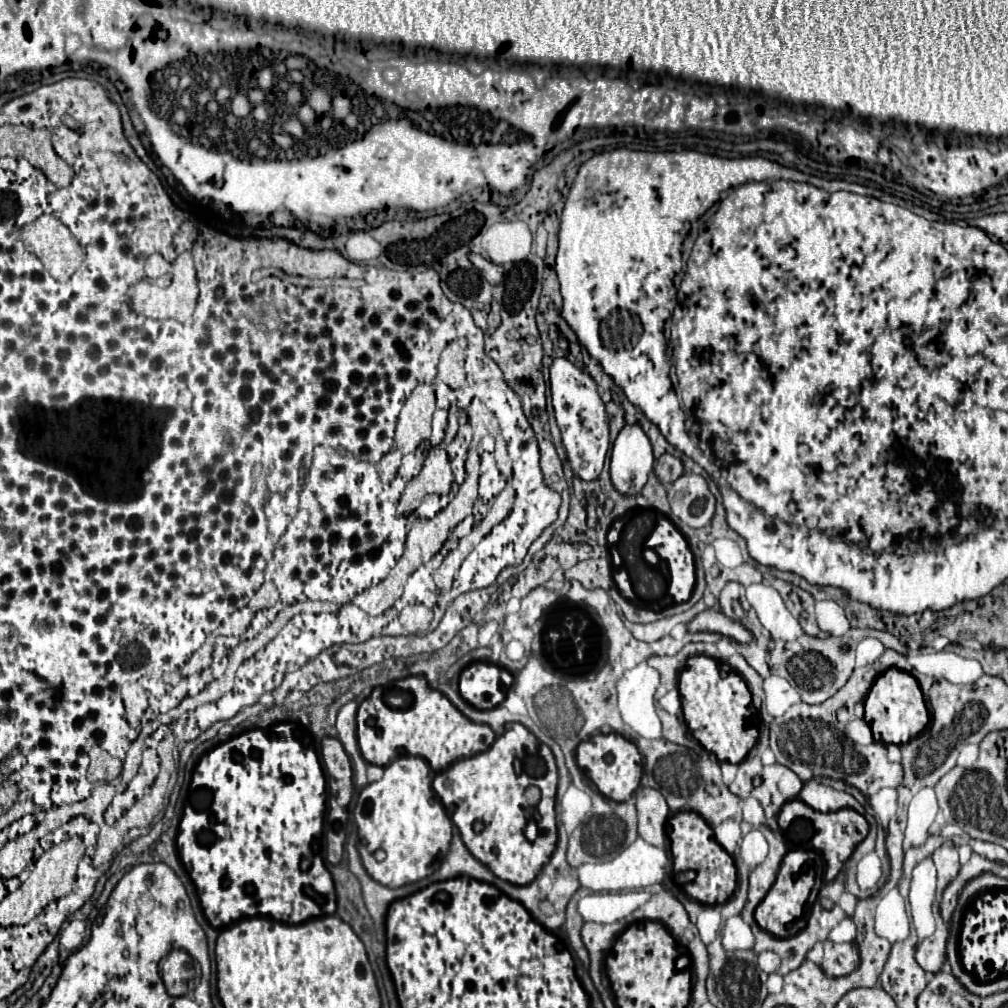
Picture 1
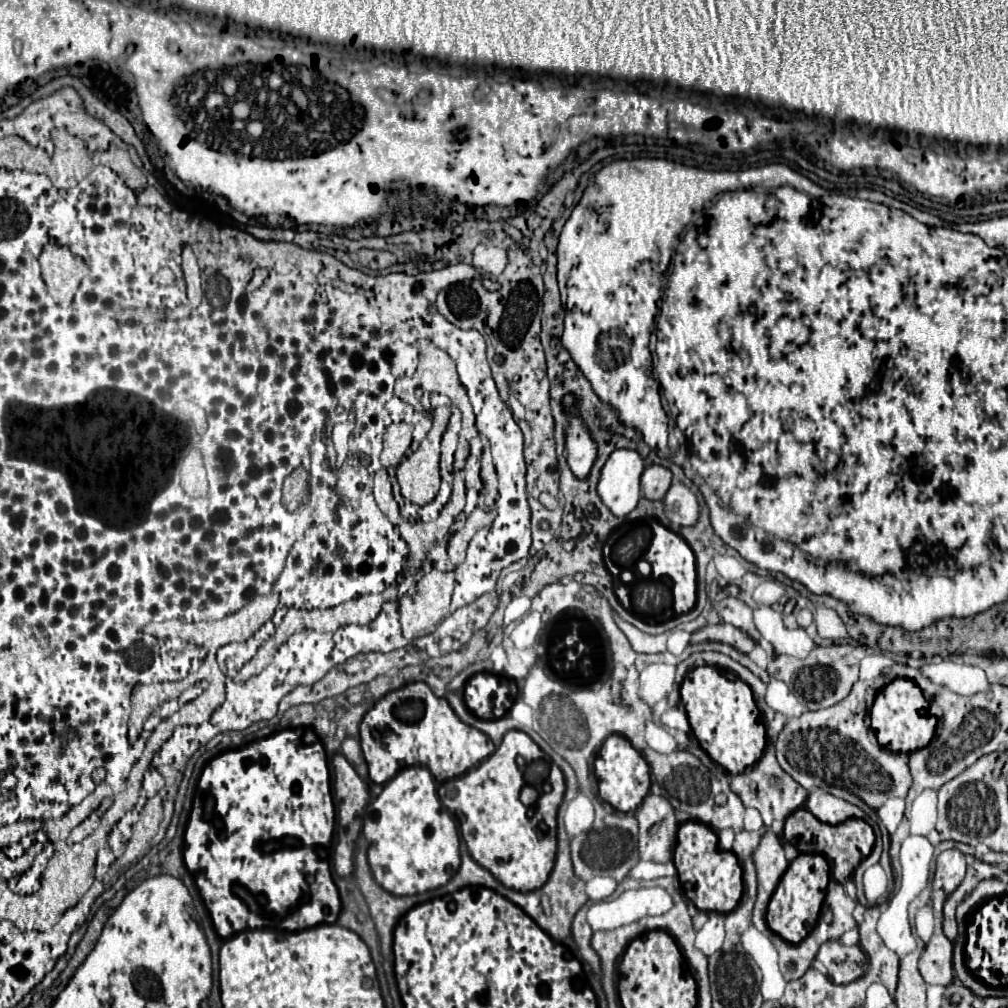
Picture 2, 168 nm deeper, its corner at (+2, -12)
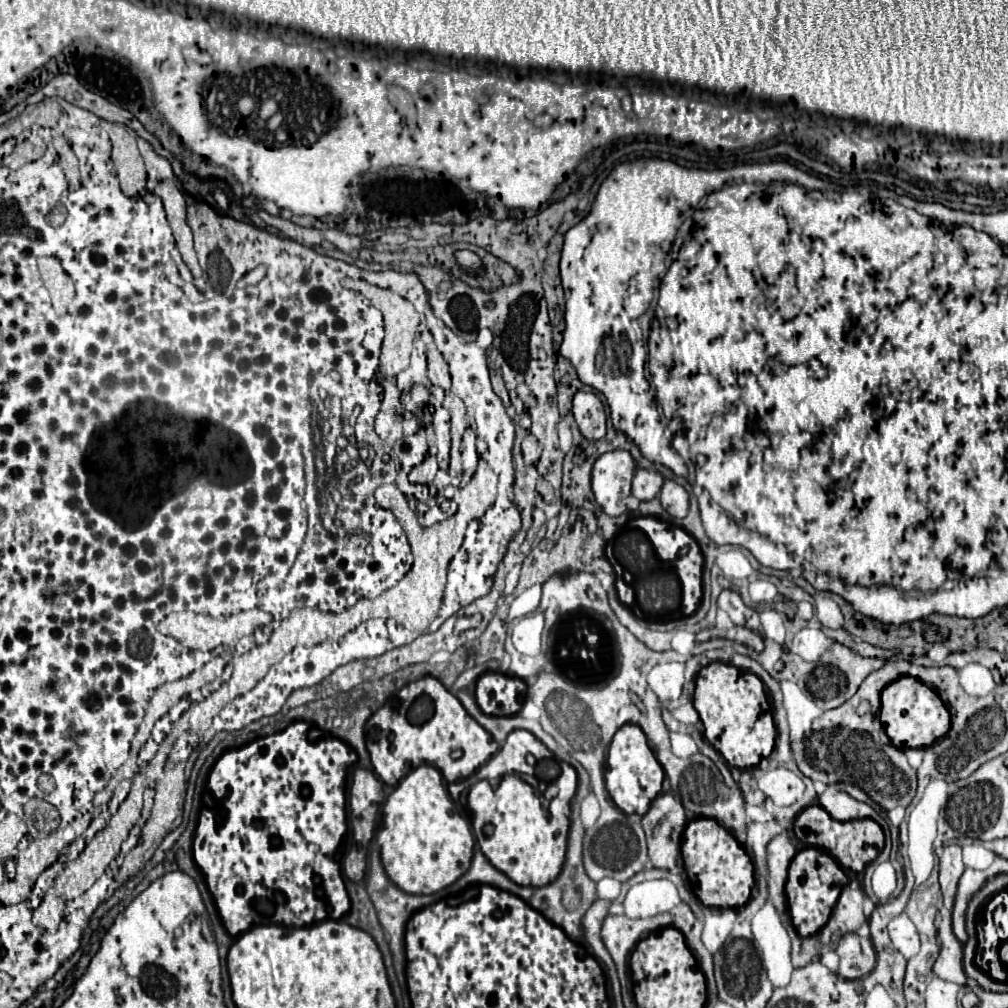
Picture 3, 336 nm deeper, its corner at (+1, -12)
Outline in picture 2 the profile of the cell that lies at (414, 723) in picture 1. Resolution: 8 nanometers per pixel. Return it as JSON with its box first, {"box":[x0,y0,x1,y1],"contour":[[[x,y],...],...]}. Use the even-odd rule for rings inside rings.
{"box":[361,681,495,785],"contour":[[[419,681],[391,691],[363,717],[361,749],[369,767],[369,779],[385,785],[397,771],[415,765],[427,767],[437,781],[459,777],[487,759],[495,745],[483,731],[463,723],[443,697],[437,697],[427,683]]]}

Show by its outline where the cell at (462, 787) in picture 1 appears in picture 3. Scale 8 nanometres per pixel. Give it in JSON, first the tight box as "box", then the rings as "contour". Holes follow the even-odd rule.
{"box":[448,729,576,887],"contour":[[[516,729],[486,765],[468,779],[448,787],[454,797],[456,785],[466,795],[474,837],[486,859],[510,881],[522,887],[542,887],[552,883],[558,877],[566,855],[570,799],[576,791],[576,773],[572,775],[566,771],[566,765],[562,769],[562,763],[558,769],[556,761],[554,765],[552,761],[554,753],[544,743],[540,743],[530,731]],[[540,763],[548,769],[544,771]],[[550,785],[554,791],[552,799],[546,797]]]}

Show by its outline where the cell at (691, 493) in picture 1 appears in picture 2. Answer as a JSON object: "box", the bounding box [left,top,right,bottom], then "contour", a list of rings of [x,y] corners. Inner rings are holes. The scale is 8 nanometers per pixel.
{"box":[665,483,699,527],"contour":[[[673,483],[665,495],[665,515],[673,525],[691,527],[699,519],[699,503],[695,493],[683,483]]]}

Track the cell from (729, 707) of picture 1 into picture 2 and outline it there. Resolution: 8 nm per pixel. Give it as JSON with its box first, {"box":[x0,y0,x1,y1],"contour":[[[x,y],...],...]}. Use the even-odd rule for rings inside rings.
{"box":[681,665,767,775],"contour":[[[711,665],[693,669],[681,685],[681,701],[699,745],[731,775],[737,775],[759,761],[767,743],[765,725],[751,687],[735,673]]]}

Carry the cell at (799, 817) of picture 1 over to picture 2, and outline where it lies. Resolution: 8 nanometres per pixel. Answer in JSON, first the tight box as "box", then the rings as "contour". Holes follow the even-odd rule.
{"box":[783,807,875,883],"contour":[[[803,807],[787,817],[783,837],[791,845],[795,845],[799,853],[821,853],[821,855],[825,855],[833,863],[833,877],[839,883],[847,883],[851,879],[855,867],[865,857],[869,857],[873,843],[875,843],[875,833],[873,833],[871,825],[865,823],[863,819],[847,819],[839,825],[827,825],[827,823],[821,823],[811,811],[807,811]]]}

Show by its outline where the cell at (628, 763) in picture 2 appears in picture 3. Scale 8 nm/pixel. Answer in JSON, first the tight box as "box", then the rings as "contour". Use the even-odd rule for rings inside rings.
{"box":[606,725,664,815],"contour":[[[624,725],[616,731],[610,749],[608,749],[608,761],[606,761],[606,787],[616,803],[618,809],[624,813],[638,813],[644,815],[652,803],[654,797],[660,795],[662,791],[662,781],[664,781],[664,771],[662,765],[656,761],[652,749],[648,747],[646,735],[638,725]]]}

